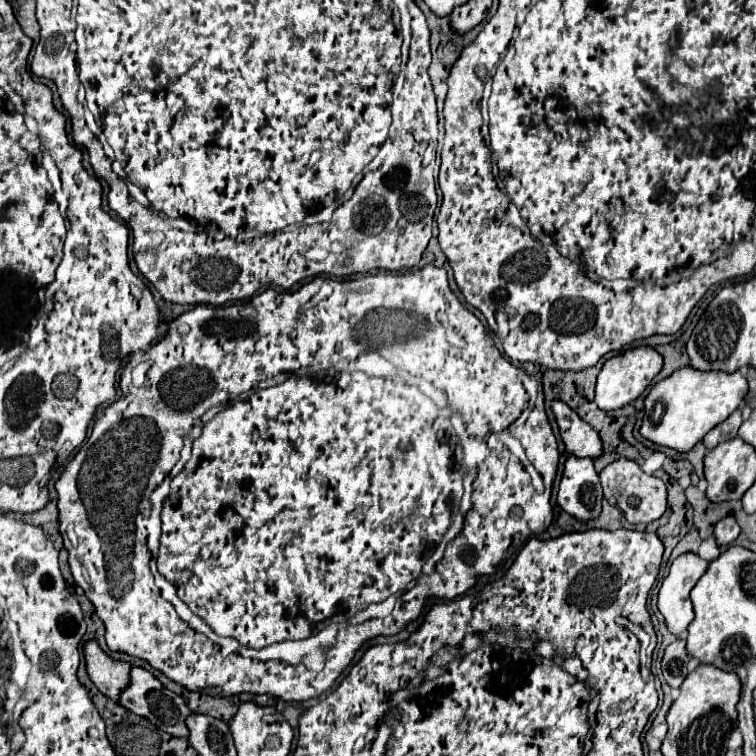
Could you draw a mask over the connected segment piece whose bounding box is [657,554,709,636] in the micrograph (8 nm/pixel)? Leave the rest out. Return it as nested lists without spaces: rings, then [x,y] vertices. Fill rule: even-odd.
[[[681,554],[673,560],[671,572],[661,584],[657,608],[663,614],[665,626],[673,636],[687,632],[689,624],[695,618],[689,592],[707,570],[707,566],[709,564],[697,554]]]

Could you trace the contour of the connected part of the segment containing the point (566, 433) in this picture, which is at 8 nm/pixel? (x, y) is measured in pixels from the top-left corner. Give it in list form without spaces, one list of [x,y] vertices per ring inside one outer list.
[[[557,400],[553,402],[551,410],[557,418],[561,438],[569,454],[577,458],[593,458],[593,460],[603,454],[603,444],[599,434],[585,420],[581,420],[567,404]]]

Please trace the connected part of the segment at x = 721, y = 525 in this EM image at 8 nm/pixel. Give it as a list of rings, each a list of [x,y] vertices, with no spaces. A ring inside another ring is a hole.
[[[727,516],[727,518],[719,520],[719,522],[715,524],[717,544],[719,544],[721,548],[733,544],[733,542],[737,540],[737,536],[739,536],[739,530],[741,530],[741,528],[739,528],[739,524],[737,524],[737,520],[735,520],[733,516]]]

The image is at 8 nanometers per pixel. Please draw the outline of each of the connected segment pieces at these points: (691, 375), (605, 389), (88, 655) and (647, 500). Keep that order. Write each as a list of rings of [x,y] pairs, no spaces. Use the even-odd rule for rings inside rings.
[[[681,368],[669,378],[651,388],[645,398],[645,416],[639,434],[657,446],[675,452],[689,452],[705,438],[705,432],[721,424],[733,410],[739,408],[747,394],[747,380],[741,372],[697,372],[695,368]]]
[[[641,346],[633,350],[625,350],[623,354],[615,354],[609,360],[605,360],[599,376],[597,376],[597,390],[595,390],[595,402],[601,410],[617,410],[627,406],[629,402],[637,400],[653,382],[653,378],[661,372],[663,358],[655,348]]]
[[[97,642],[85,644],[85,662],[91,682],[99,688],[101,694],[119,702],[119,694],[129,686],[131,666],[127,662],[117,662],[107,656]]]
[[[621,458],[609,464],[601,474],[601,484],[603,484],[603,494],[609,504],[617,506],[627,522],[631,524],[649,524],[653,520],[659,520],[663,512],[667,510],[667,490],[661,478],[647,476],[633,460]]]

